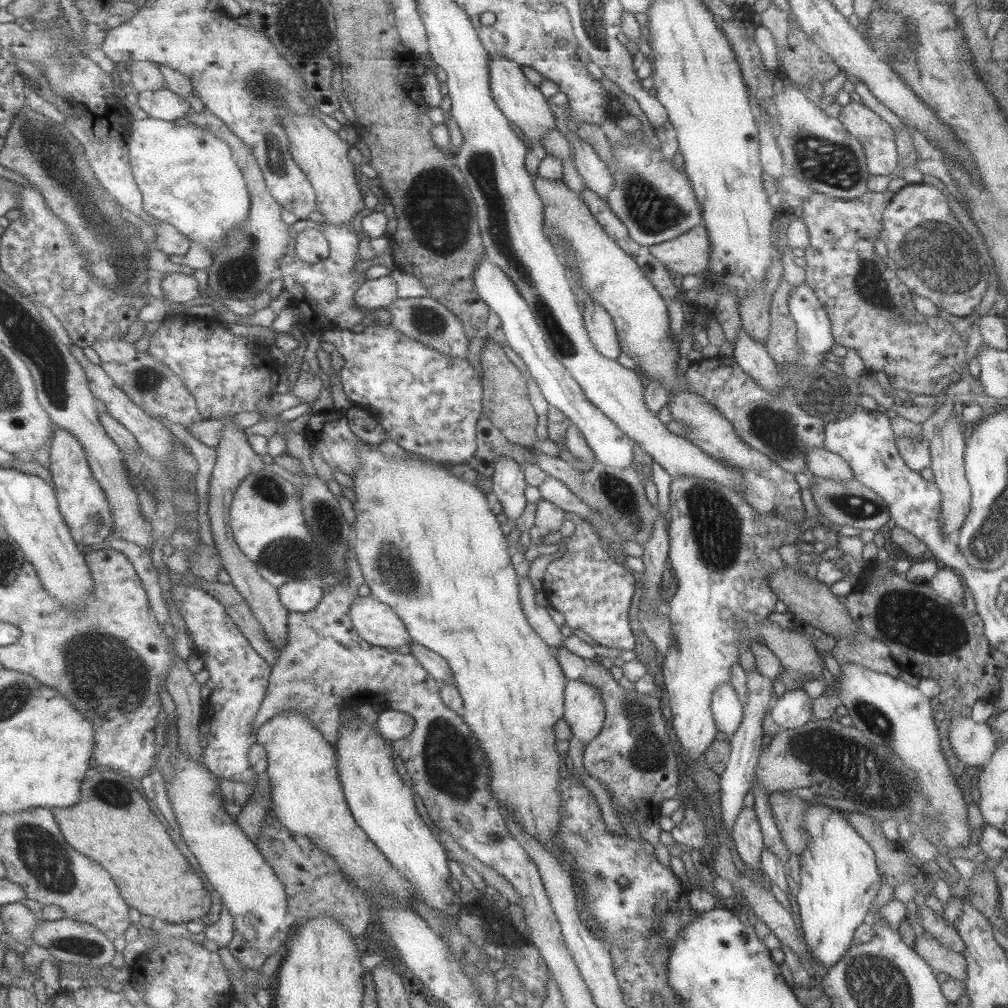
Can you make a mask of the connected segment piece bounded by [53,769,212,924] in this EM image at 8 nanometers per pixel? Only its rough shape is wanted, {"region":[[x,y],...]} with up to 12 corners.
{"region":[[99,769],[53,811],[141,914],[176,924],[212,890],[135,778]]}

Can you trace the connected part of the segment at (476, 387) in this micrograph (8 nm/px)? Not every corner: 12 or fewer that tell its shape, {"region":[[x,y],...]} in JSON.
{"region":[[391,325],[326,329],[406,450],[475,464],[486,386]]}

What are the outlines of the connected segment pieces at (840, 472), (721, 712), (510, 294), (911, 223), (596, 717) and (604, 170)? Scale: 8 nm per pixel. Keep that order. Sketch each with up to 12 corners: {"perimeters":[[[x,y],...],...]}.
{"perimeters":[[[810,448],[806,466],[837,482],[854,479],[848,462],[825,448]],[[729,682],[714,689],[716,728],[732,742],[744,708]],[[488,254],[478,292],[550,404],[580,427],[598,463],[634,448],[550,348],[516,281]],[[908,184],[879,238],[913,294],[968,317],[991,268],[946,194]],[[584,680],[567,688],[566,719],[584,745],[606,722],[603,693]],[[579,134],[571,139],[585,187],[608,200],[609,166]]]}

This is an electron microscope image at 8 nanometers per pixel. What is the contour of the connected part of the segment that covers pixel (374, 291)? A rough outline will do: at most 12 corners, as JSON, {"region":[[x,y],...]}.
{"region":[[392,274],[367,280],[356,295],[364,308],[389,310],[400,298]]}

